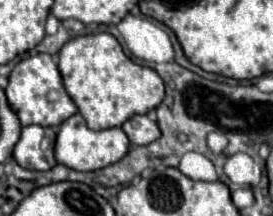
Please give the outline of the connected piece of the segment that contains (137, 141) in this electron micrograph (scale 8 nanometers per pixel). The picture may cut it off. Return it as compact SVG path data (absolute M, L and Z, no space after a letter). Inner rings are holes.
M133 116L121 128L133 146L151 144L153 140L159 138L159 126L151 122L147 116Z

